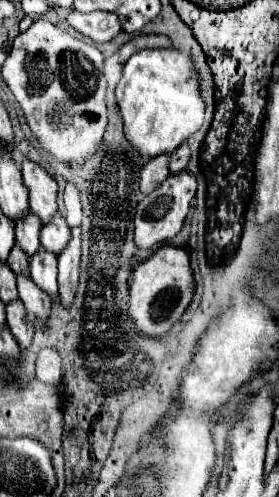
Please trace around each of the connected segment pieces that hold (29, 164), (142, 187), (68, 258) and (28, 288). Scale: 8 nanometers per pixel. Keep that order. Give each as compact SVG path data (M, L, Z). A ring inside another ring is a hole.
M23 159L23 185L29 191L31 213L35 213L43 225L57 215L57 183L37 163Z
M159 155L155 159L149 159L145 167L139 173L139 191L143 195L149 195L163 179L169 175L169 155Z
M73 229L73 239L67 245L67 251L59 257L59 293L61 305L71 309L79 285L79 259L81 259L81 231Z
M21 275L17 277L17 289L25 309L35 317L35 321L39 321L41 325L47 325L51 317L51 299L47 299L47 295L43 295L43 291L39 291L39 287L35 287L31 279Z

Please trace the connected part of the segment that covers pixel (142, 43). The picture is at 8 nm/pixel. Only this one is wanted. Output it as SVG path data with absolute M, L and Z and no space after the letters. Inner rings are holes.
M137 35L133 37L129 43L125 43L117 55L121 59L121 63L125 63L131 55L143 51L143 49L159 49L159 47L169 47L171 41L165 35Z

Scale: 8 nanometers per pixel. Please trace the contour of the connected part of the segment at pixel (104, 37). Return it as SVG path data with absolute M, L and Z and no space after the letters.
M71 11L67 15L67 23L81 35L93 39L95 43L107 43L121 31L117 15L111 15L109 11L93 11L93 13Z

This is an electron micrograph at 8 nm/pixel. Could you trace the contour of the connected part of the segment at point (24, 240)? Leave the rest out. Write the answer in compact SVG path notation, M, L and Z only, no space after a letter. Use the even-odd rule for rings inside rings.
M27 215L23 223L15 225L15 243L21 247L21 251L27 257L33 257L41 247L41 223L35 219L35 215Z

